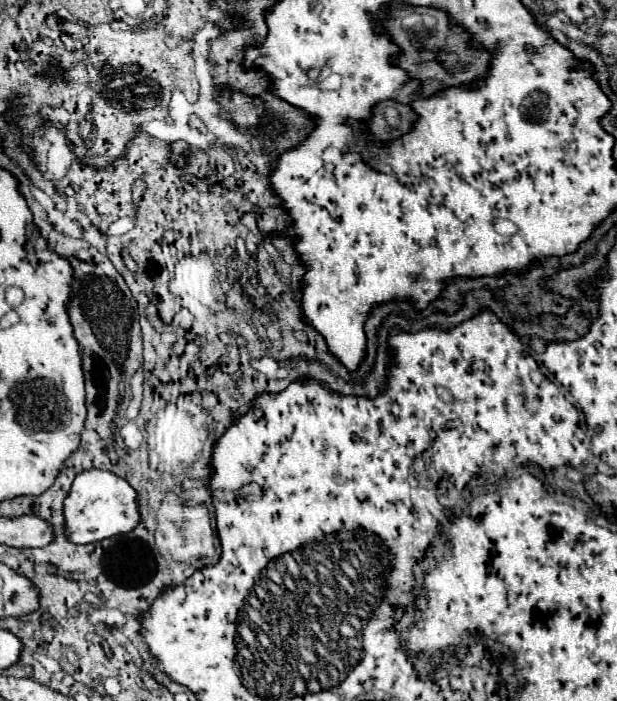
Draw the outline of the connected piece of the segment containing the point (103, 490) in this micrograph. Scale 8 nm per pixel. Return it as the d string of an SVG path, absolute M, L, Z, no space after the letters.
M83 471L71 485L71 495L65 503L67 533L73 543L95 543L121 533L131 533L141 523L141 511L135 489L121 477L109 471Z

